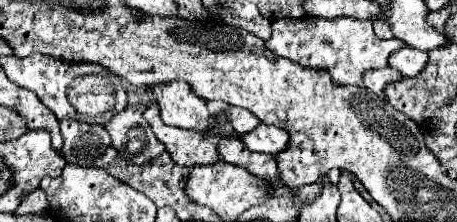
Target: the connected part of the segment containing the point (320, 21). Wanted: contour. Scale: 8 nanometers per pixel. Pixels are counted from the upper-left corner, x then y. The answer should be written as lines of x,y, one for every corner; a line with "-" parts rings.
305,16
303,20
275,20
273,22
273,36
267,40
267,48
273,50
277,56
289,58
301,66
311,68
327,68
337,84
355,84
361,86
361,76
369,68
385,68
389,56
403,48
405,42
391,38
381,40
373,32
371,20
357,20
357,18
315,18

